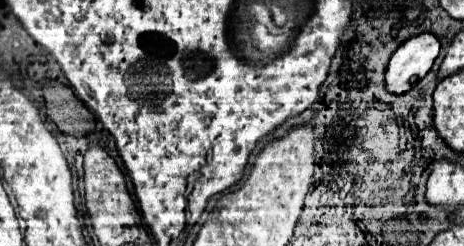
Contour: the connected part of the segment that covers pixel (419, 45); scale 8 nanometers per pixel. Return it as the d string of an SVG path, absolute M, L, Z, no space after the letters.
M423 32L405 40L389 60L385 72L387 90L393 94L411 90L413 84L431 70L435 58L439 56L439 50L441 40L431 32Z

